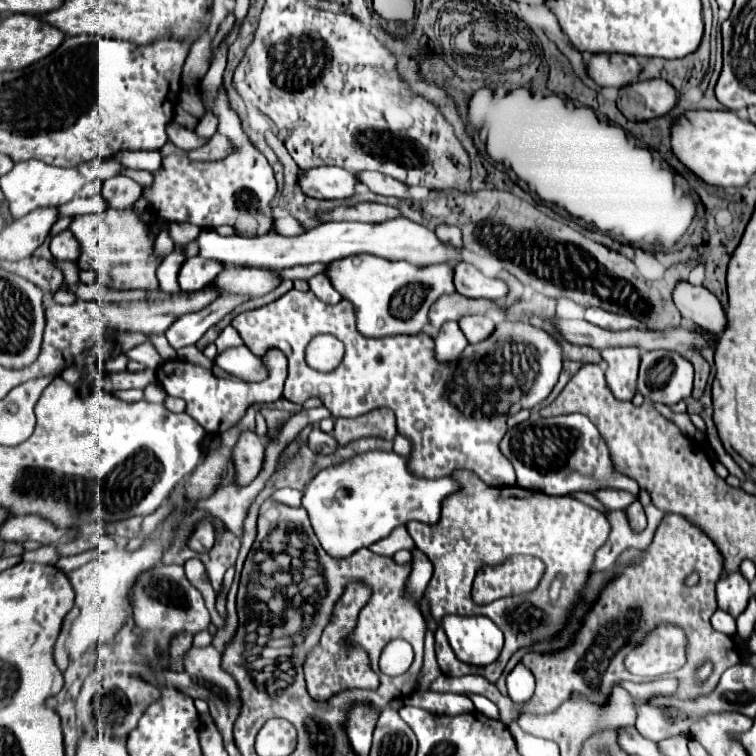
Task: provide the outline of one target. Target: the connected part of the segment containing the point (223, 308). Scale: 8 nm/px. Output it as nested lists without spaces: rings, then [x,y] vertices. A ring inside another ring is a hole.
[[[220,296],[216,298],[208,308],[196,312],[196,314],[184,314],[180,316],[174,326],[166,332],[166,338],[170,340],[170,346],[174,350],[180,350],[184,346],[196,344],[210,326],[218,324],[226,314],[230,314],[236,306],[244,304],[244,296]]]

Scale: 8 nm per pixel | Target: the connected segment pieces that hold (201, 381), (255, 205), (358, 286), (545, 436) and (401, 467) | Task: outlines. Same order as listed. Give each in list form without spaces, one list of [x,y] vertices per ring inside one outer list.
[[[274,348],[272,352],[266,352],[264,356],[268,378],[262,382],[242,382],[242,380],[228,380],[228,378],[216,378],[210,370],[178,360],[178,362],[164,362],[158,370],[158,380],[166,388],[170,396],[186,400],[186,412],[208,432],[208,434],[220,434],[232,428],[244,412],[252,404],[270,404],[276,402],[282,396],[284,380],[286,380],[286,356]]]
[[[198,82],[196,86],[188,86],[190,94],[196,94],[204,108],[208,112],[212,112],[218,118],[218,132],[224,134],[236,148],[232,154],[228,154],[222,160],[216,162],[194,162],[190,160],[186,154],[170,154],[162,160],[162,170],[158,170],[154,174],[154,184],[152,188],[144,190],[144,198],[150,202],[154,214],[162,220],[168,222],[192,222],[200,228],[214,228],[214,226],[234,226],[238,230],[240,236],[260,236],[260,234],[268,234],[272,230],[272,212],[270,212],[270,200],[276,194],[276,180],[272,174],[272,168],[268,164],[268,160],[254,148],[254,144],[250,142],[250,138],[244,134],[240,116],[232,112],[232,106],[228,104],[228,96],[224,86],[218,88],[218,94],[214,98],[204,94],[202,84]]]
[[[360,254],[360,256],[348,256],[344,260],[334,260],[326,268],[326,276],[332,280],[332,286],[340,292],[342,298],[350,300],[356,308],[358,316],[358,330],[366,338],[386,338],[386,336],[398,336],[398,334],[418,334],[428,326],[428,310],[430,306],[442,296],[442,294],[454,294],[452,276],[454,270],[450,264],[432,264],[418,268],[414,264],[408,264],[404,260],[384,260],[372,254]]]
[[[564,414],[538,418],[538,422],[522,422],[510,428],[500,442],[500,450],[516,470],[516,484],[528,490],[566,496],[570,492],[596,492],[598,488],[638,486],[636,480],[614,470],[608,448],[596,426],[584,414]]]
[[[366,452],[362,456],[356,456],[352,460],[346,460],[338,466],[330,466],[322,470],[306,488],[302,506],[306,508],[314,534],[318,536],[322,548],[332,556],[332,558],[344,558],[350,556],[352,552],[370,546],[378,542],[380,538],[386,538],[396,526],[402,526],[410,520],[426,522],[426,524],[436,524],[440,518],[440,504],[442,500],[460,490],[460,484],[452,480],[450,476],[436,478],[436,480],[426,480],[426,478],[416,478],[408,470],[408,460],[394,454],[394,452]]]

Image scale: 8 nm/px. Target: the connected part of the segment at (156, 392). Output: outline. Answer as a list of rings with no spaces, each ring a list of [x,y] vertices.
[[[152,382],[152,384],[148,384],[148,386],[144,388],[144,396],[146,396],[148,402],[158,402],[158,404],[162,404],[162,402],[164,402],[164,396],[168,396],[168,394],[164,392],[164,388],[160,388],[160,382]]]

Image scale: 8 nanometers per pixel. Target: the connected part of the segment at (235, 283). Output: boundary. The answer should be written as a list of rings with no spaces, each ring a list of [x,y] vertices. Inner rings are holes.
[[[242,266],[224,268],[224,272],[214,282],[220,292],[246,294],[252,298],[264,296],[280,284],[276,274],[272,274],[264,268],[242,268]]]

